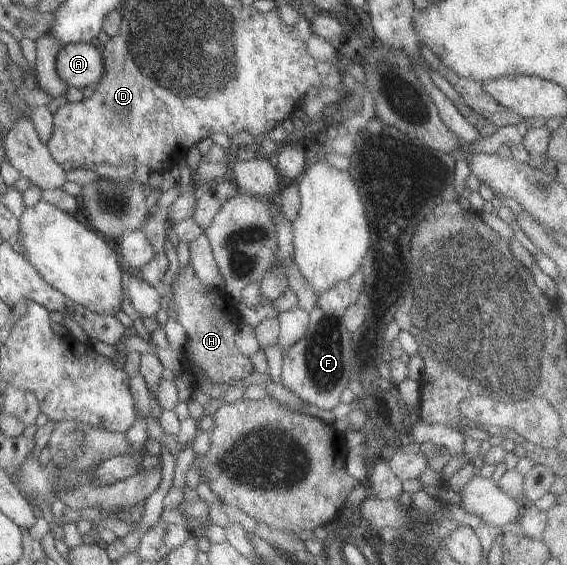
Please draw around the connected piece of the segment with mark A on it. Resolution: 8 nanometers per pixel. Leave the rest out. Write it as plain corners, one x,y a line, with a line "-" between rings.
91,43
64,45
54,60
57,76
67,86
94,86
103,72
102,56

